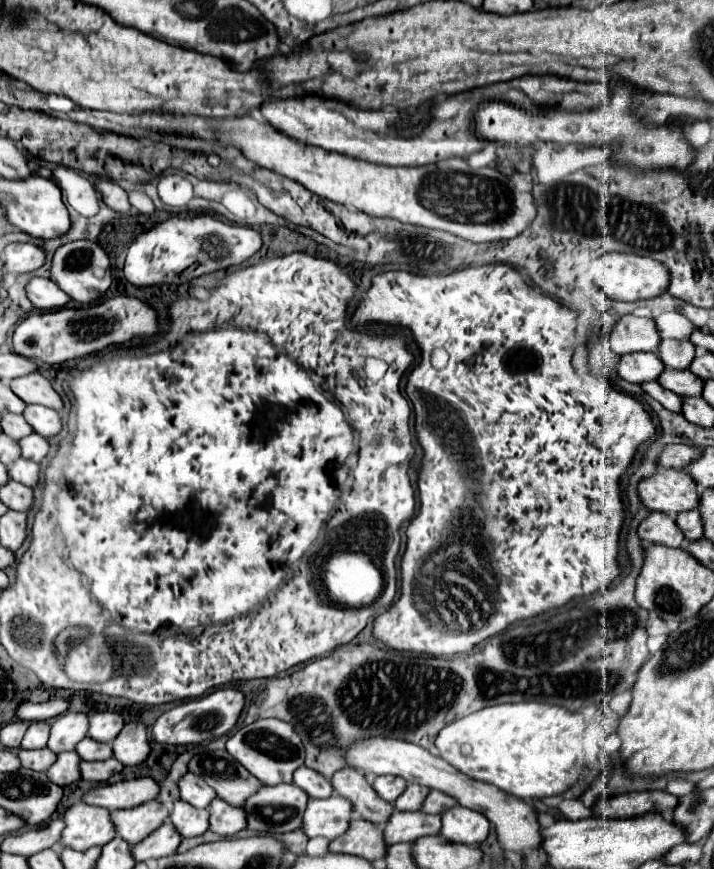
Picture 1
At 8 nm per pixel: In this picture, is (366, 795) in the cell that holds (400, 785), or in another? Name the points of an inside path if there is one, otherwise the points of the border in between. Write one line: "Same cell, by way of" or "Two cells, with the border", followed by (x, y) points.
Two cells, with the border (371, 782), (371, 785), (374, 787), (374, 790), (376, 790), (380, 798), (383, 798), (384, 800), (393, 803)

